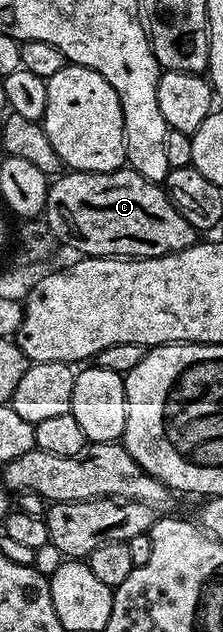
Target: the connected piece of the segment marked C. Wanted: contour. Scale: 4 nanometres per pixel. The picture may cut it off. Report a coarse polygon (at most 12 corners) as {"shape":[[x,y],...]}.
{"shape":[[131,168],[61,173],[42,218],[90,258],[161,258],[198,241]]}

